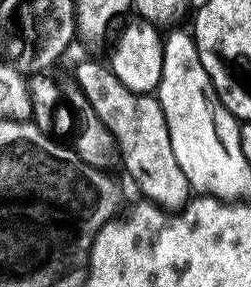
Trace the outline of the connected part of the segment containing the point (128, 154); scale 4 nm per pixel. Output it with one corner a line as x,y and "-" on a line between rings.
80,63
76,67
75,86
90,101
94,113
98,113
101,124
112,136
115,146
120,146
120,155
124,158
124,167
128,170
130,178
136,182
136,187
141,191
143,198
149,203
157,203
158,206
171,212
180,210
188,202
194,188
186,179
186,173
178,165
178,157
174,157
174,148
170,145
170,129
166,129
166,117
162,113
162,105
156,100
155,94
143,95
134,93
114,77
111,66
100,63

